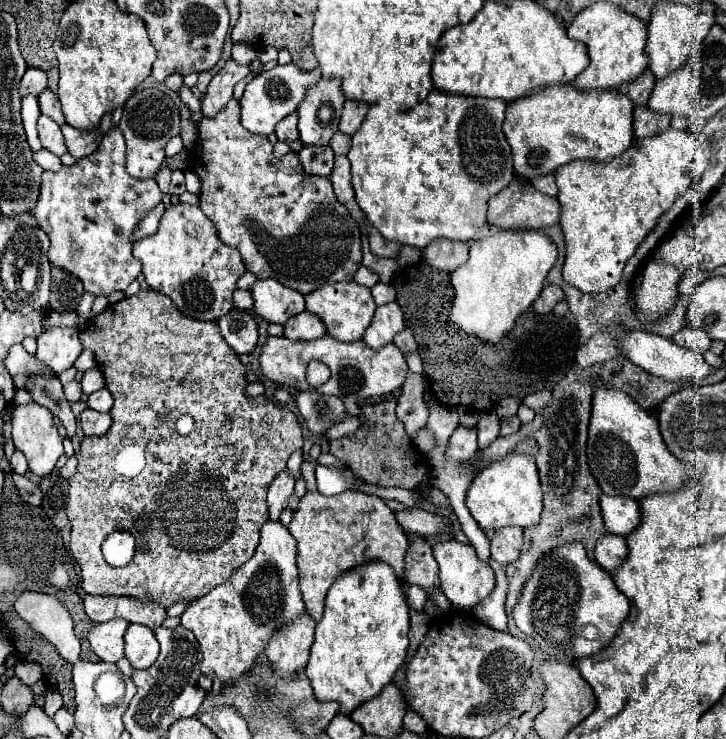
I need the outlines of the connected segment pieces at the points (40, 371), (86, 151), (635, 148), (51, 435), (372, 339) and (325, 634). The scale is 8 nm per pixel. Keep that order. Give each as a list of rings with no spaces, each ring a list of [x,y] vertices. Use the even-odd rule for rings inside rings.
[[[17,345],[17,347],[11,347],[7,359],[5,359],[5,365],[7,365],[7,371],[11,373],[13,377],[13,383],[17,389],[29,389],[27,383],[33,381],[37,375],[43,375],[43,377],[57,377],[51,367],[47,367],[45,363],[41,363],[35,355],[29,355],[23,345]]]
[[[65,123],[61,129],[63,129],[65,141],[67,141],[67,149],[75,159],[81,159],[81,157],[95,153],[101,139],[103,139],[103,133],[99,127],[93,131],[85,131],[85,129],[75,129]]]
[[[665,129],[643,141],[635,141],[629,151],[613,157],[611,161],[571,161],[555,171],[561,203],[561,229],[565,233],[567,257],[563,277],[569,285],[585,291],[599,293],[613,287],[623,273],[627,259],[635,253],[637,245],[657,225],[657,219],[683,195],[691,183],[699,181],[705,171],[705,155],[699,141],[683,129]]]
[[[37,403],[15,407],[15,411],[13,411],[13,443],[27,457],[29,471],[39,477],[47,477],[53,471],[59,457],[63,455],[63,443],[61,443],[61,435],[57,433],[57,427],[53,423],[53,415],[47,407],[41,407]]]
[[[387,303],[387,305],[379,305],[371,325],[367,327],[363,341],[371,347],[371,349],[379,349],[387,343],[393,341],[393,335],[397,331],[401,331],[405,327],[405,319],[403,319],[403,311],[397,303]]]
[[[373,559],[337,577],[327,591],[325,613],[317,623],[311,657],[305,667],[315,697],[341,703],[339,713],[347,715],[363,701],[375,697],[391,683],[407,657],[407,631],[409,607],[403,581],[387,563]]]

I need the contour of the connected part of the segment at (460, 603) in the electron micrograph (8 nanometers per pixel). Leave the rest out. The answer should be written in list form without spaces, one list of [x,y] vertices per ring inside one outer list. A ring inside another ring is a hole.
[[[457,539],[439,541],[433,545],[433,555],[439,565],[439,581],[441,589],[447,595],[447,599],[461,609],[475,607],[481,599],[485,599],[495,589],[495,575],[493,569],[481,563],[481,559],[475,553],[475,547],[469,543],[461,543]]]

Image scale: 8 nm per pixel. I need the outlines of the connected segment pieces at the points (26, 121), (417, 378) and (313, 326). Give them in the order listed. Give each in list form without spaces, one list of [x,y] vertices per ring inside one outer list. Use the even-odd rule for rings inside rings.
[[[35,95],[23,97],[21,115],[23,115],[23,127],[25,127],[25,135],[27,135],[29,147],[33,151],[39,151],[41,149],[41,141],[39,141],[39,135],[37,135],[37,121],[41,117],[41,109],[39,109],[39,101],[37,101]]]
[[[407,371],[407,379],[405,379],[405,385],[403,385],[403,395],[399,397],[399,405],[397,405],[397,417],[403,421],[405,431],[409,433],[411,441],[427,425],[429,409],[423,401],[425,385],[427,385],[425,375]]]
[[[303,311],[301,315],[285,323],[285,337],[289,337],[291,341],[311,341],[323,337],[325,333],[327,333],[325,323],[309,311]]]

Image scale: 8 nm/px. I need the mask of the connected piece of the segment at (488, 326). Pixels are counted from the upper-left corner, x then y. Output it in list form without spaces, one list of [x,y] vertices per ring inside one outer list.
[[[505,229],[491,237],[473,241],[469,251],[469,261],[451,273],[455,297],[453,297],[449,321],[459,329],[463,329],[467,335],[479,337],[487,343],[501,341],[503,335],[513,327],[515,319],[533,305],[555,261],[557,261],[557,247],[551,241],[551,237],[541,233],[539,229]]]

